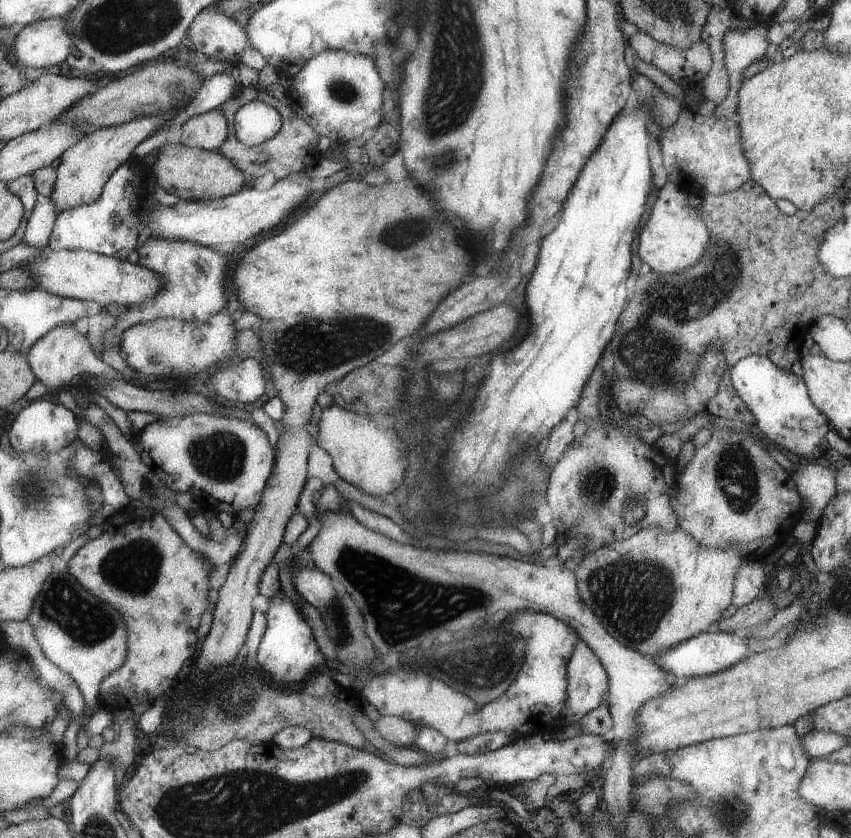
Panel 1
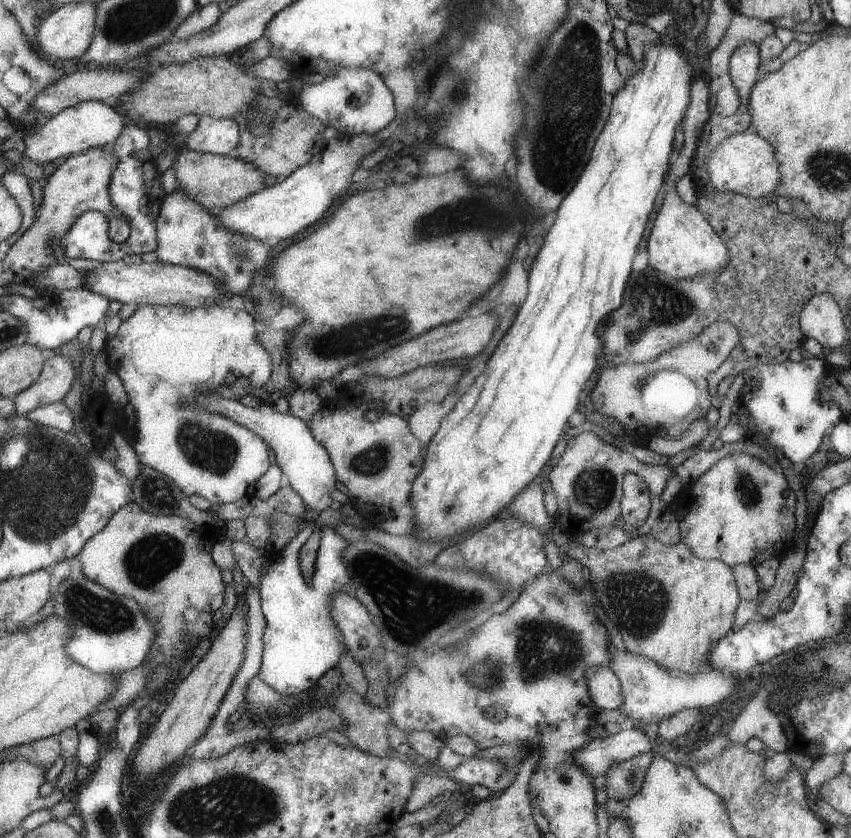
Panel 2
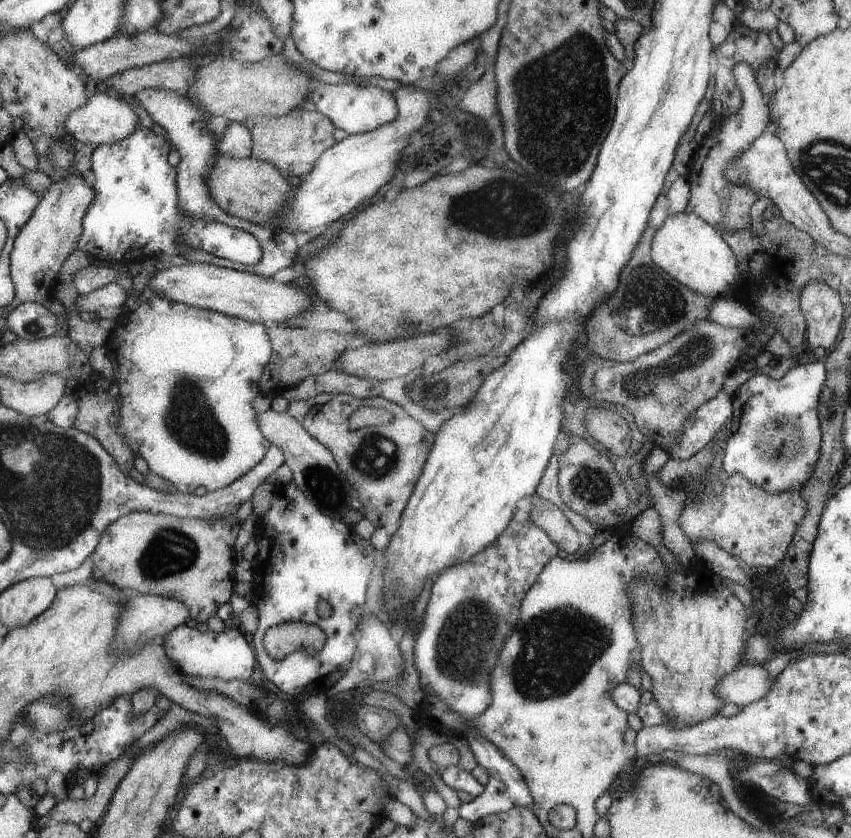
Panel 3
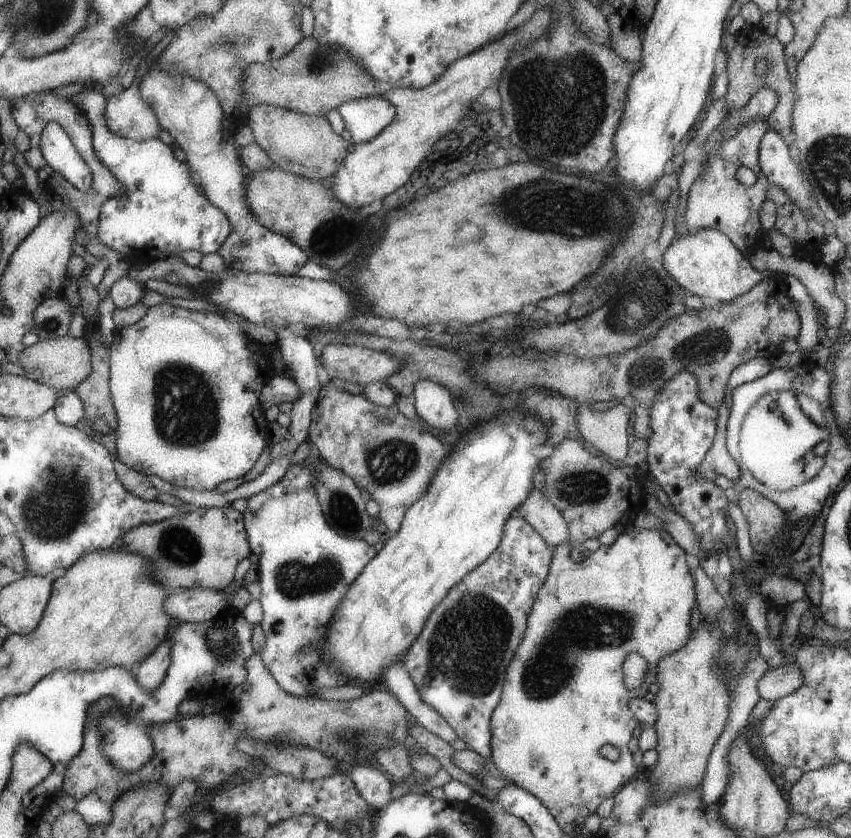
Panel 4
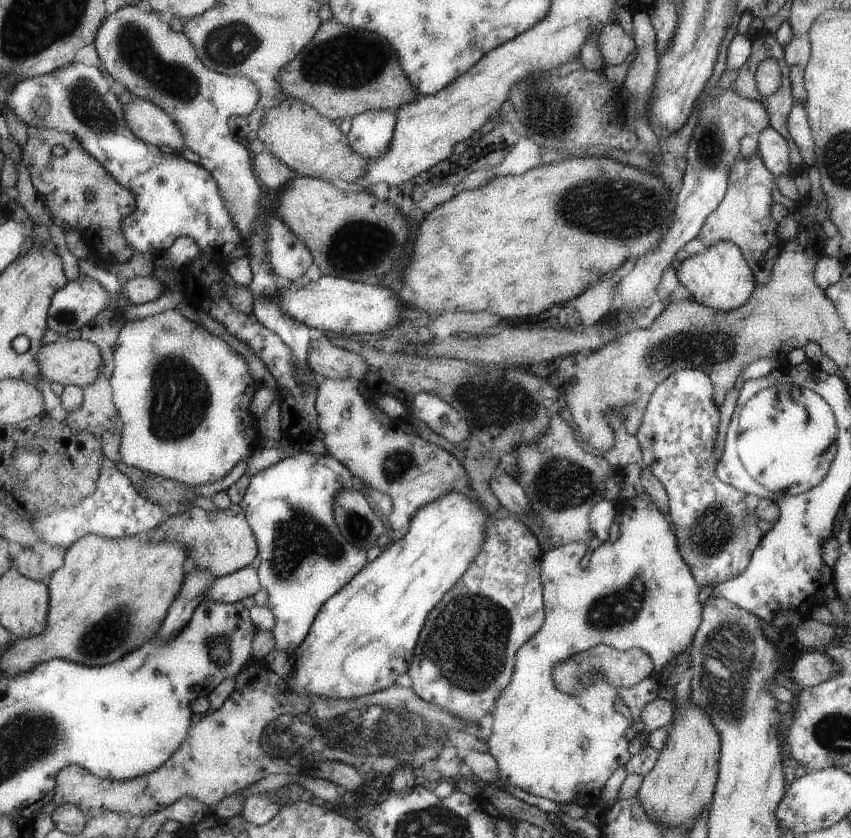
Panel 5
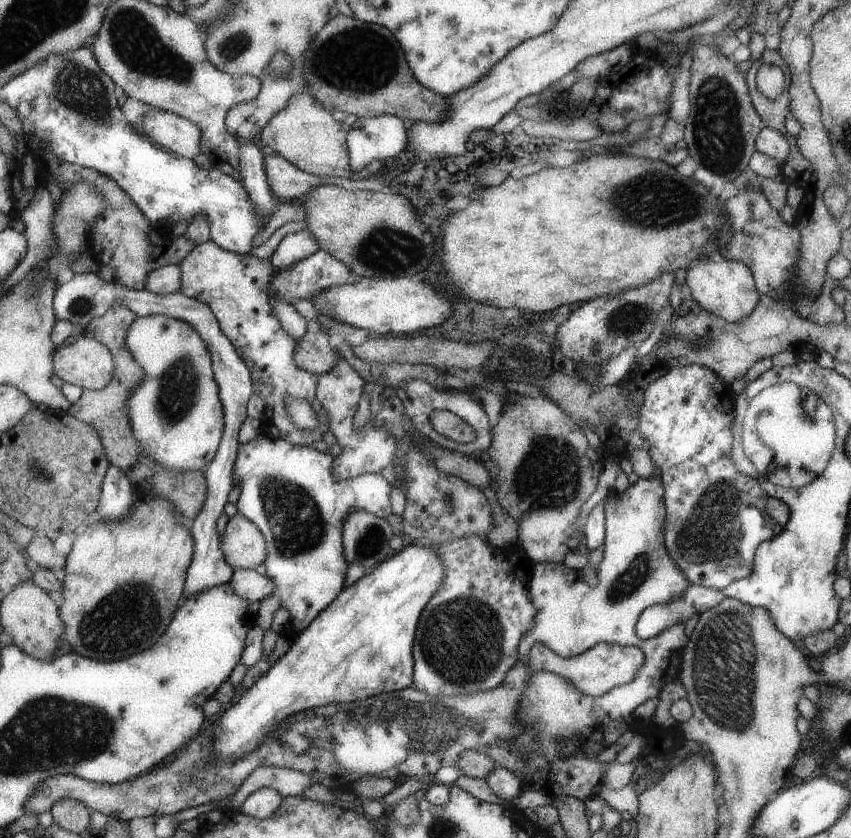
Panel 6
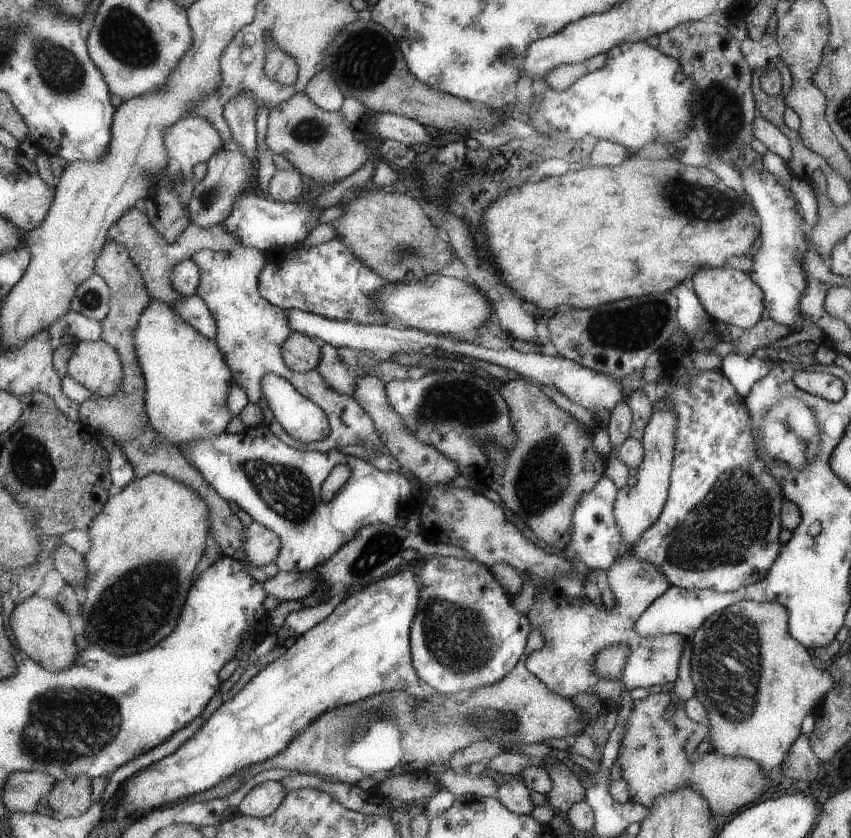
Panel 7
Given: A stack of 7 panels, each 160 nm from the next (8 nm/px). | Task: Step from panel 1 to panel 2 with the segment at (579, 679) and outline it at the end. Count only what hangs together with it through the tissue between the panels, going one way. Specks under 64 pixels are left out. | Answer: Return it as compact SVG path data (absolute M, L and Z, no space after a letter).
M589 667L584 672L589 698L597 708L617 709L622 703L620 682L616 674L607 667Z

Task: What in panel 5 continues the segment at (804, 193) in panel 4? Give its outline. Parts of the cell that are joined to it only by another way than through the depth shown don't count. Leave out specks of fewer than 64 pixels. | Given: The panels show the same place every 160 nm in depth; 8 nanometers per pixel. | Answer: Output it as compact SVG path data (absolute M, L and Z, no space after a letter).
M772 127L765 128L756 137L758 139L757 154L768 171L775 177L787 173L790 165L788 161L789 147L783 137Z

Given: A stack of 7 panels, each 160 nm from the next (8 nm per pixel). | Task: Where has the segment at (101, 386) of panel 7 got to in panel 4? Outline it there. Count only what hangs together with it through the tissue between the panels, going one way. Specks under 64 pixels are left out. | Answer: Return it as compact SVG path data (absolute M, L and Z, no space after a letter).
M65 335L56 339L41 340L37 344L27 346L22 352L19 365L25 370L25 376L33 380L57 389L75 390L93 372L91 358L93 358L93 352L90 352L89 344L83 336L73 338Z

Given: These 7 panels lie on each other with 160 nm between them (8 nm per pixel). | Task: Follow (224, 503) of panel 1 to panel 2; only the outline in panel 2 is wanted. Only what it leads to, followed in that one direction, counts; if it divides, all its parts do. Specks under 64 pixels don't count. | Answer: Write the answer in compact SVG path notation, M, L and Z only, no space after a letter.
M141 305L130 317L122 321L115 336L108 339L106 344L107 364L110 366L111 370L115 371L122 378L130 402L133 403L137 413L137 424L135 424L135 428L133 429L133 445L142 464L165 473L180 486L180 489L186 495L191 496L191 494L199 494L211 502L212 505L240 501L243 497L253 494L257 480L271 468L270 446L269 443L264 438L261 438L254 430L241 425L232 418L219 413L210 413L208 410L201 410L201 408L199 408L199 410L197 410L197 408L195 408L195 410L187 410L183 402L186 397L186 392L187 394L191 394L191 392L188 391L193 388L222 384L231 385L245 378L249 379L255 376L256 370L259 370L259 366L256 364L261 364L261 370L263 370L261 376L263 376L265 380L269 380L269 376L271 376L271 372L273 372L273 357L269 349L259 338L261 331L262 327L255 322L255 318L244 309L223 308L223 306L219 305L209 307L202 306L194 309L183 305Z

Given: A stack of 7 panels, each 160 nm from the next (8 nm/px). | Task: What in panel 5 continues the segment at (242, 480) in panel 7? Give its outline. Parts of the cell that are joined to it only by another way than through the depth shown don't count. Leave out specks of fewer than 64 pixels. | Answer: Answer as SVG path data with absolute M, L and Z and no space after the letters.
M302 450L277 461L255 473L249 482L244 497L237 505L245 510L247 522L252 526L259 543L260 563L258 571L262 586L269 591L268 608L275 616L272 628L276 638L276 648L285 652L290 660L295 660L297 648L305 641L315 621L316 614L329 597L348 584L367 564L365 550L357 550L341 534L332 518L332 506L336 494L341 489L360 490L366 487L351 471L335 457L324 453L313 454Z

